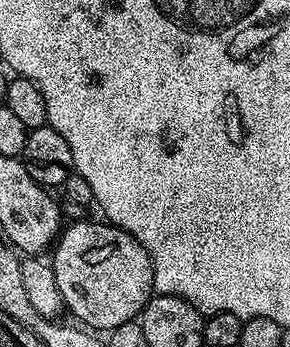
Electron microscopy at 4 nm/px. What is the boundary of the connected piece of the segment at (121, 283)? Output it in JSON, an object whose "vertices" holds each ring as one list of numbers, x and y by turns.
{"vertices":[[79,221,58,234,55,285,68,311,76,317,76,322,92,330,110,331,138,318,153,295,155,280,151,270,151,254,146,253,125,230,116,229,110,223,102,224]]}

